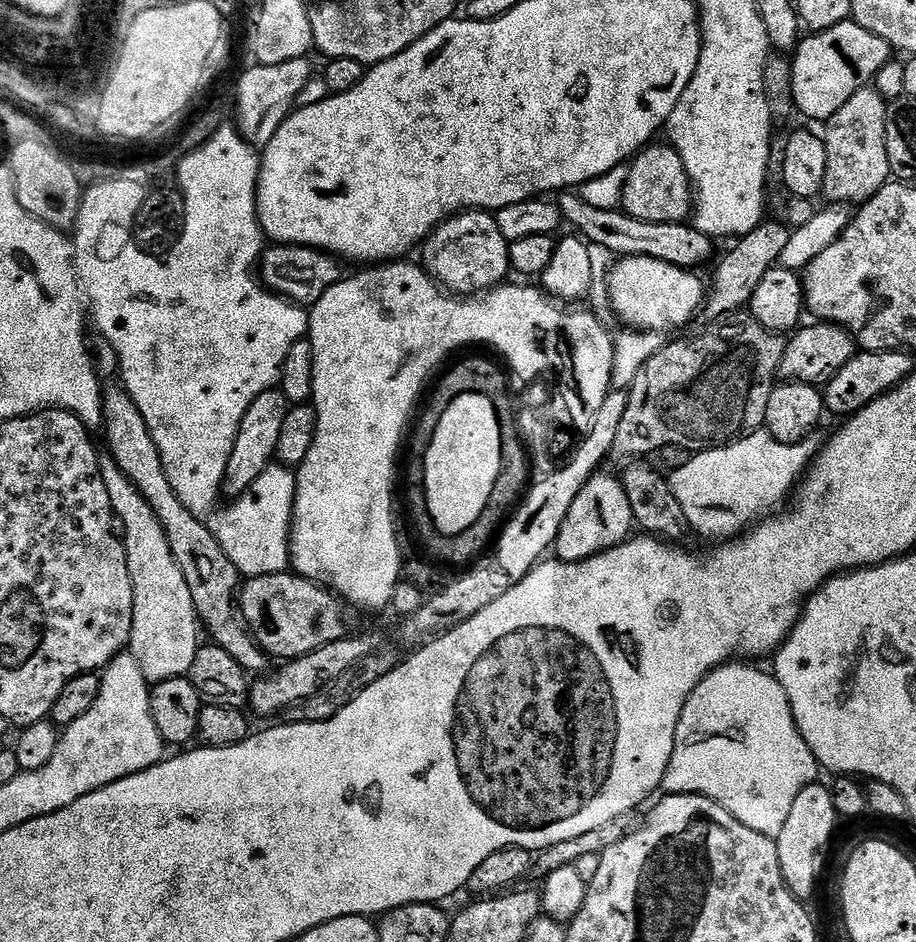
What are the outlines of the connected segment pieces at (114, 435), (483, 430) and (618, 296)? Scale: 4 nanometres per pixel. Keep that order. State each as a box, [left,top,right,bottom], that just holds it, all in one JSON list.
[[102,385,270,674],[424,394,502,536],[606,256,706,332]]

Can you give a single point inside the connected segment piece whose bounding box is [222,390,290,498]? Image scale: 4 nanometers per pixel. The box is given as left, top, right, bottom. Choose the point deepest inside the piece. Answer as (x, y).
(256, 443)

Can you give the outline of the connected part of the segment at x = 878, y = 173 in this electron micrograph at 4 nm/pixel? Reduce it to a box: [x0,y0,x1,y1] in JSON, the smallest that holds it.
[822,87,893,206]

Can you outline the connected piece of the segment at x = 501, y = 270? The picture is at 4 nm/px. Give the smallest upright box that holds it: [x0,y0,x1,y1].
[422,210,510,298]

